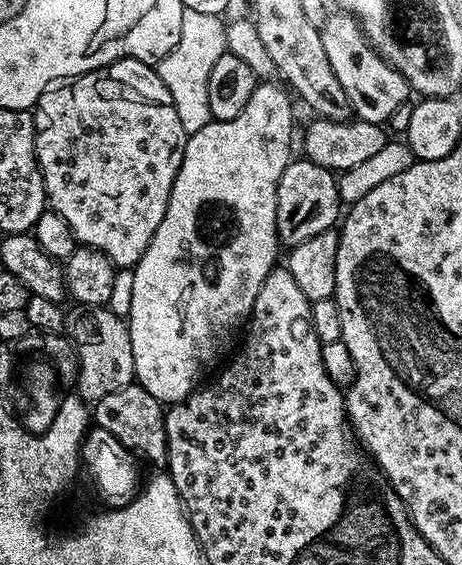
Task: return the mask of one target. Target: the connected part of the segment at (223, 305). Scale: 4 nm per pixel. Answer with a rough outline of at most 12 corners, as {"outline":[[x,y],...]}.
{"outline":[[293,105],[188,134],[127,324],[185,401],[278,264]]}

